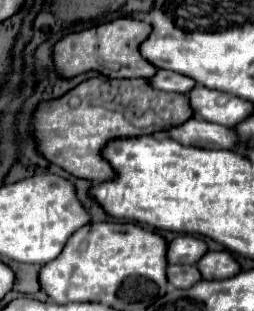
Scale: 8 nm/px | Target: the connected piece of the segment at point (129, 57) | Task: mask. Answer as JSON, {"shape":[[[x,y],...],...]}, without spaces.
{"shape":[[[126,17],[108,21],[98,27],[78,31],[78,33],[68,33],[60,41],[54,43],[54,49],[52,49],[54,69],[64,79],[76,77],[86,71],[98,71],[110,79],[152,77],[156,69],[138,55],[138,45],[144,41],[144,37],[148,37],[148,33],[150,33],[150,27],[146,23],[126,19]]]}

